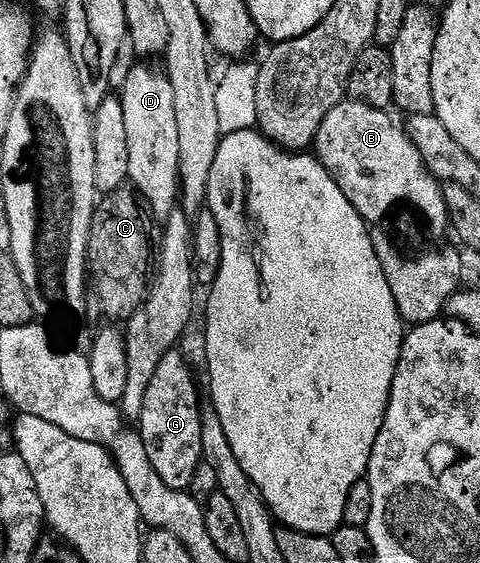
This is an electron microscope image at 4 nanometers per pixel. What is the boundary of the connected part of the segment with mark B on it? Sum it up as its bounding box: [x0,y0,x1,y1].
[313,97,449,239]

